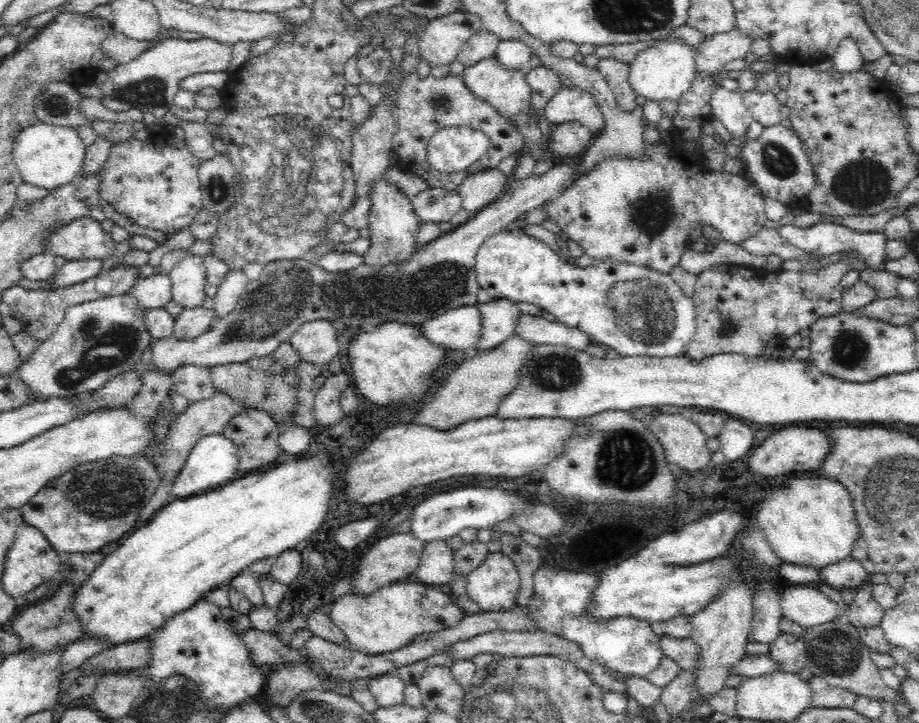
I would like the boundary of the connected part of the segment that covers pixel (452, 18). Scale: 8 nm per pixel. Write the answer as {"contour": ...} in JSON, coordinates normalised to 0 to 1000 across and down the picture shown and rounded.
{"contour":[[[491,18],[472,26],[456,51],[456,72],[468,94],[487,91],[497,75],[526,40],[523,25],[515,18]]]}

